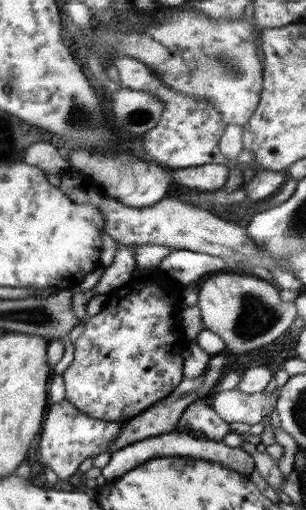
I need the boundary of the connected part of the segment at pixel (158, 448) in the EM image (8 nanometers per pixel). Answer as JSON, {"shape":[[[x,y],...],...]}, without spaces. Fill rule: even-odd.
{"shape":[[[174,429],[174,431],[170,433],[149,436],[142,440],[127,444],[123,449],[112,452],[109,456],[108,464],[101,469],[101,474],[106,481],[111,482],[114,479],[120,478],[125,472],[132,470],[135,466],[138,466],[143,462],[152,460],[156,457],[164,457],[168,455],[191,456],[195,459],[204,459],[208,462],[215,462],[247,477],[249,477],[251,472],[255,470],[254,457],[240,449],[240,447],[232,448],[222,442],[206,439],[202,436],[194,436],[193,434]]]}

